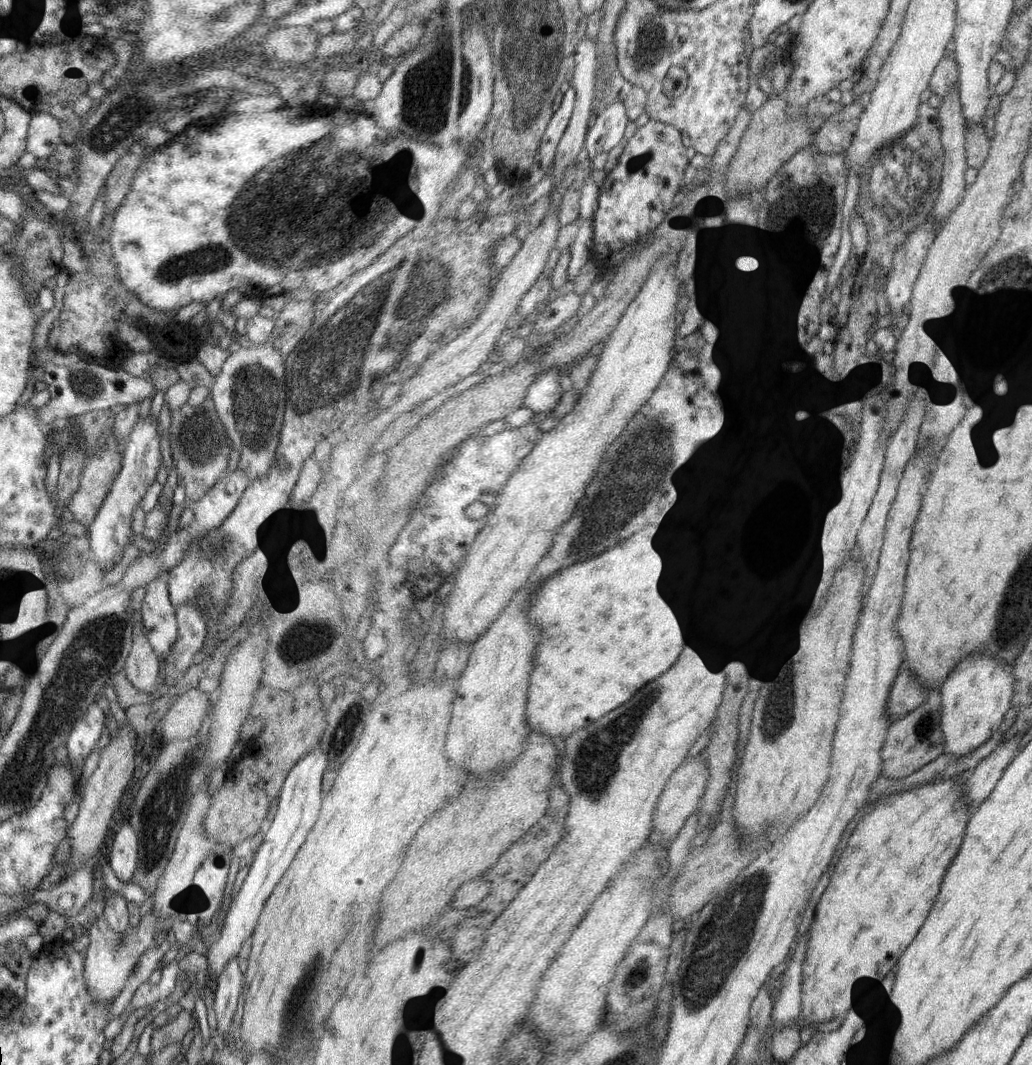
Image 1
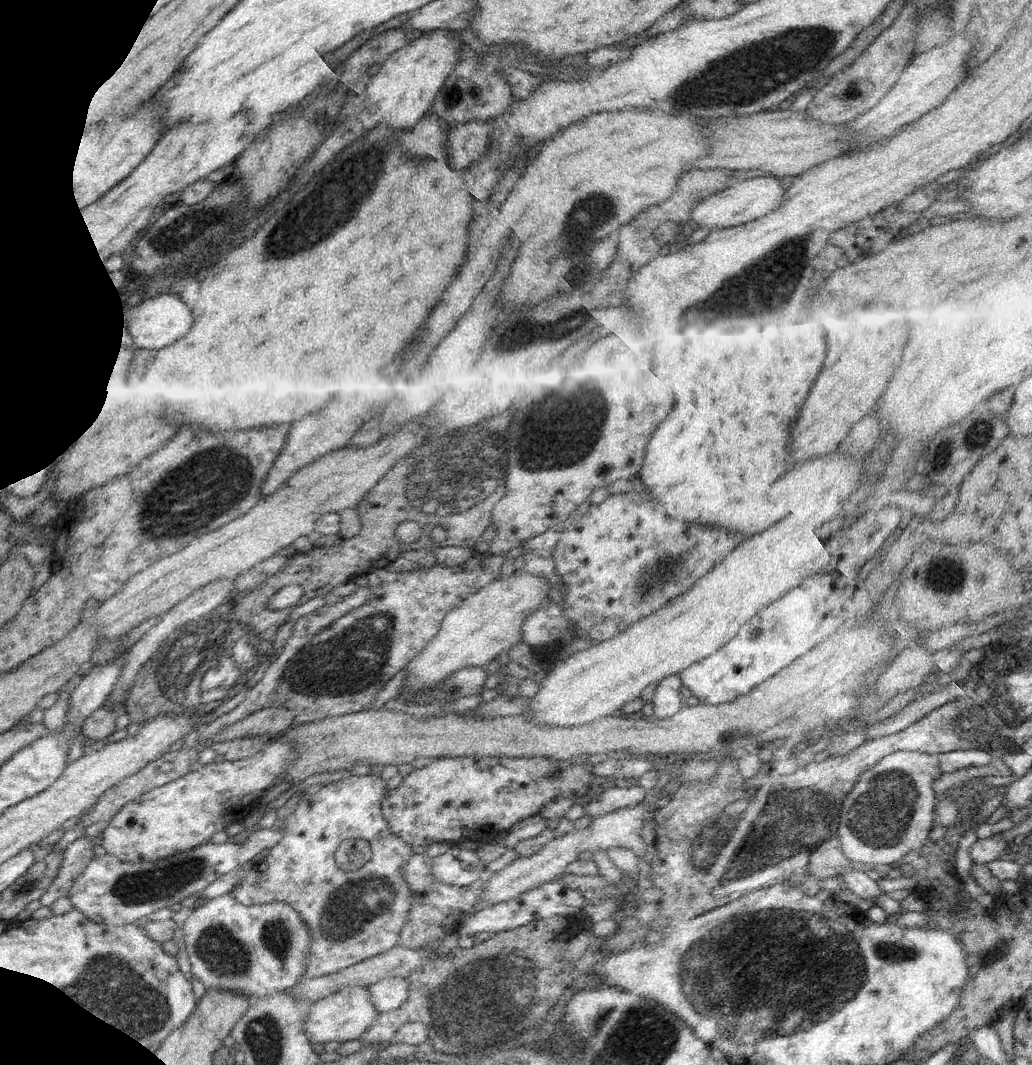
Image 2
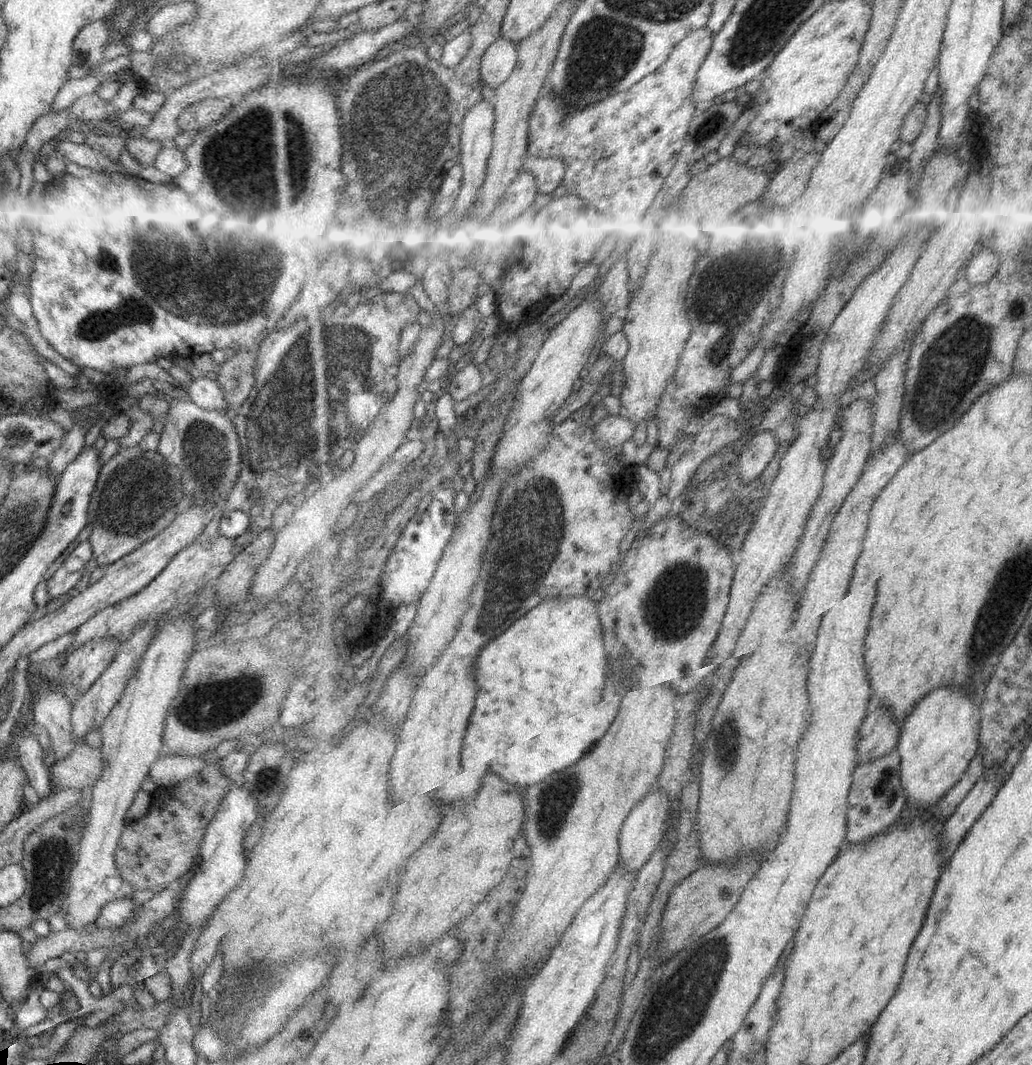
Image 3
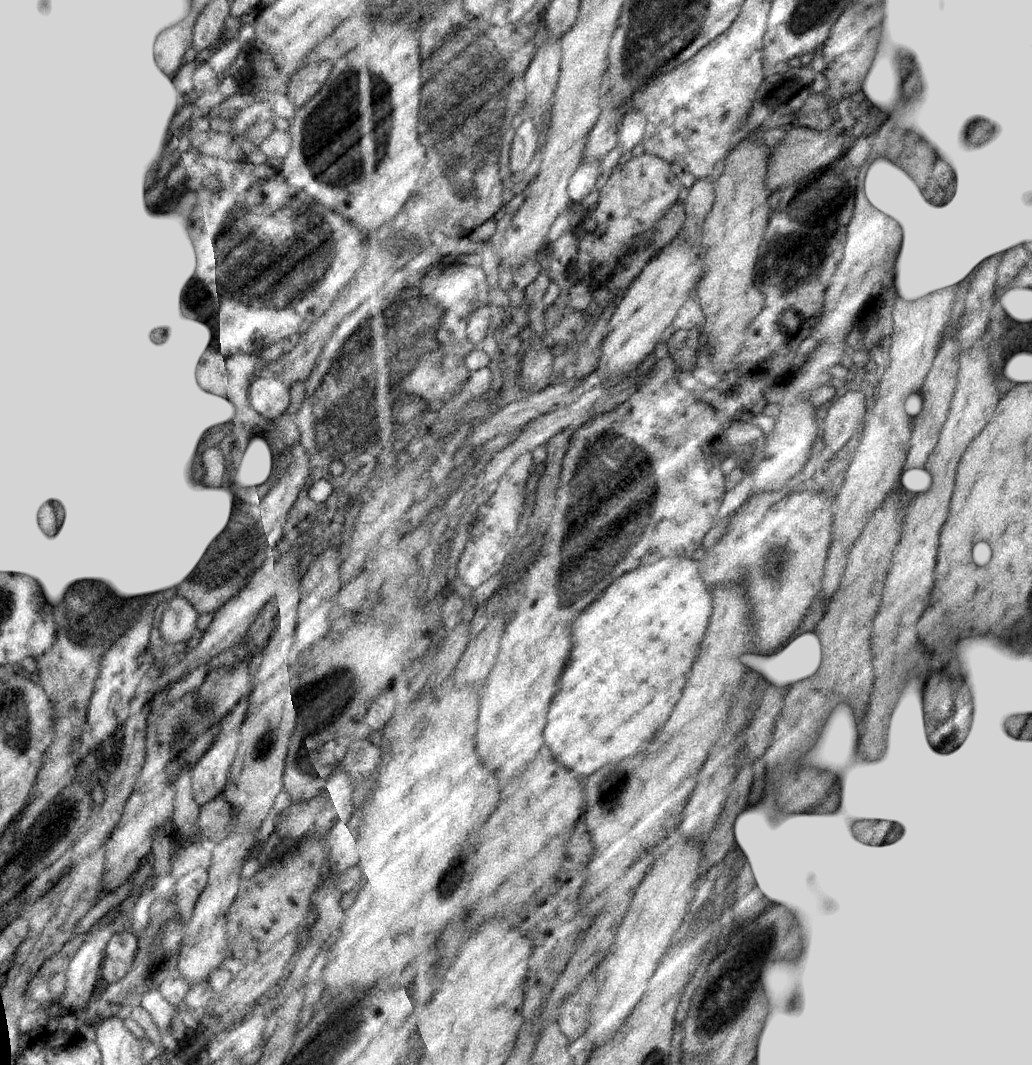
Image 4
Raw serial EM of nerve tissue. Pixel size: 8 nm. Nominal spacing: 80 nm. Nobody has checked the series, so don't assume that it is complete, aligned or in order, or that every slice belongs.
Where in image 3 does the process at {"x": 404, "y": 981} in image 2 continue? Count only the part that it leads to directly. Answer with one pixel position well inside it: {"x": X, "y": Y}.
{"x": 498, "y": 64}

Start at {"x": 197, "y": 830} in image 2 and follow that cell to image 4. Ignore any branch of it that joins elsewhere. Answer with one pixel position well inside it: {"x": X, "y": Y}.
{"x": 870, "y": 33}

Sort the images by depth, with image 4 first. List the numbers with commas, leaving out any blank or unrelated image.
4, 3, 1, 2

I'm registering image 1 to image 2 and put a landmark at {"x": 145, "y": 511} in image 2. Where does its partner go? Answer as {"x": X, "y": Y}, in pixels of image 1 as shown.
{"x": 1031, "y": 275}

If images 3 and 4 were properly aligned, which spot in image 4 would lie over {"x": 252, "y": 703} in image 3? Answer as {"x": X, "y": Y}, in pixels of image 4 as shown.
{"x": 342, "y": 703}

